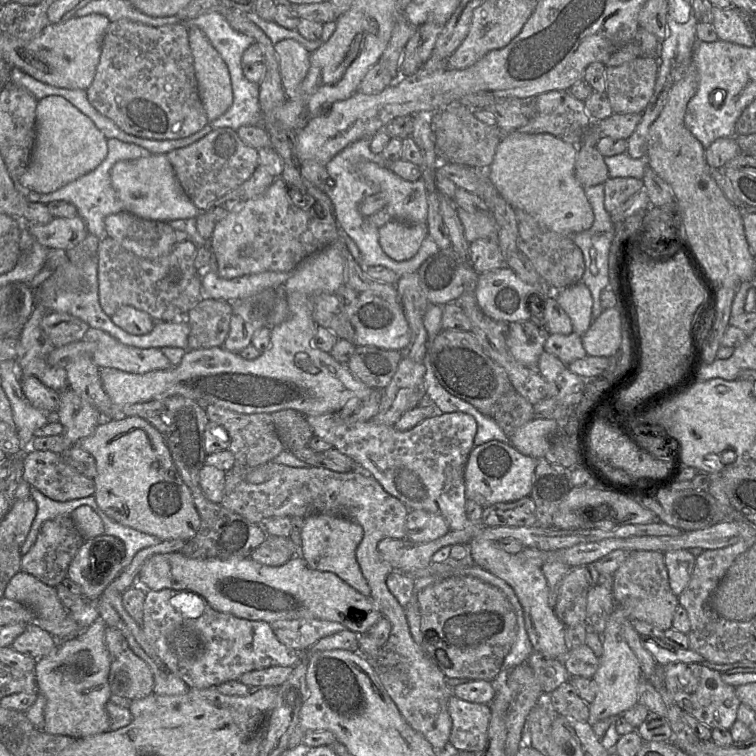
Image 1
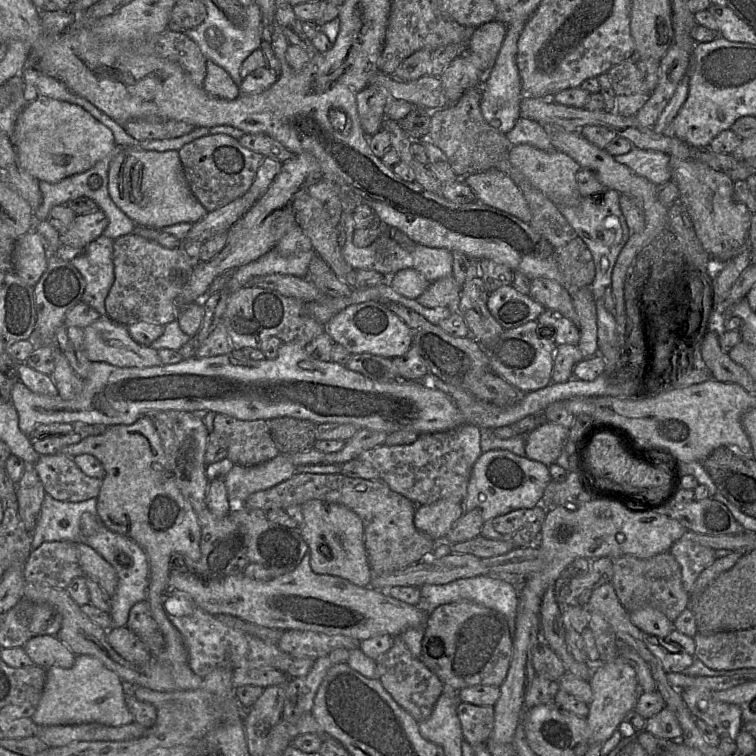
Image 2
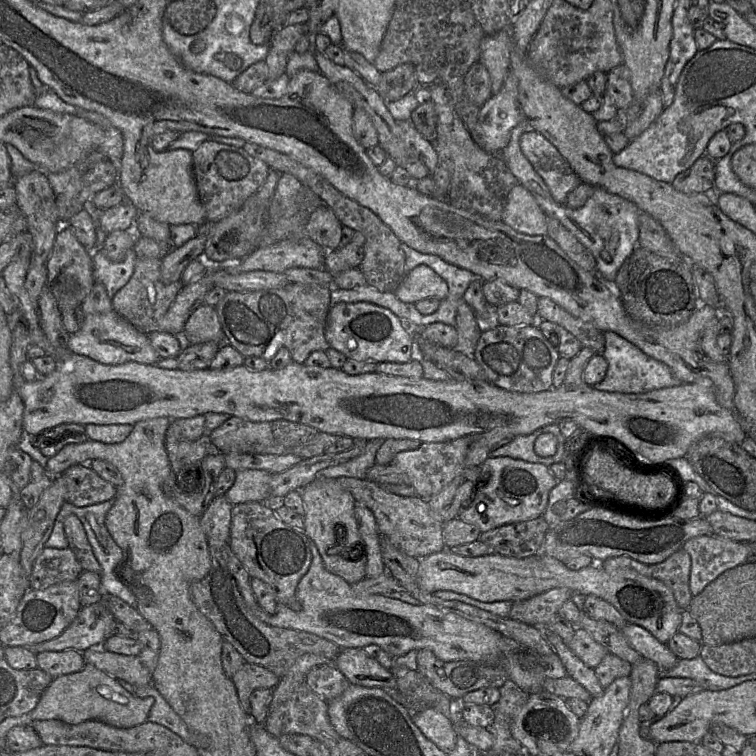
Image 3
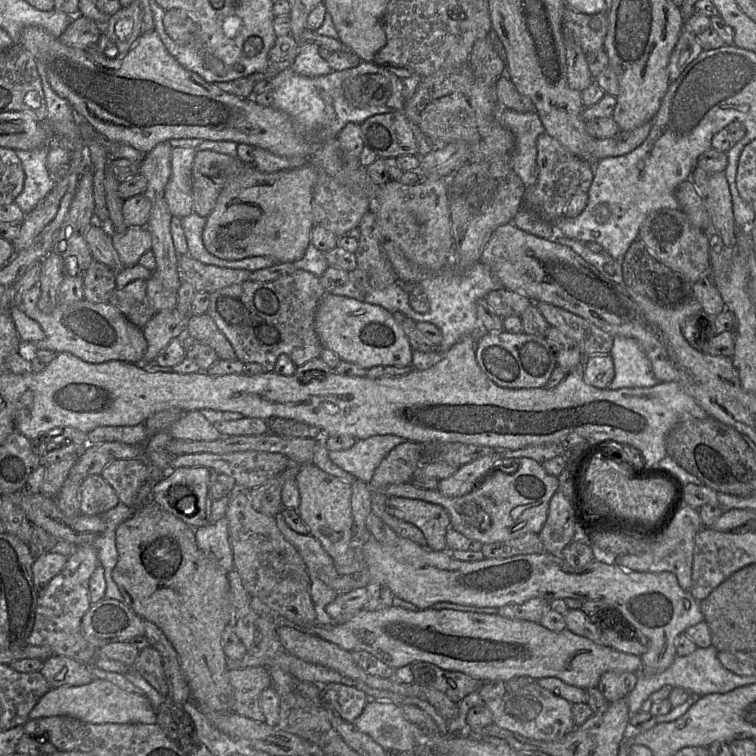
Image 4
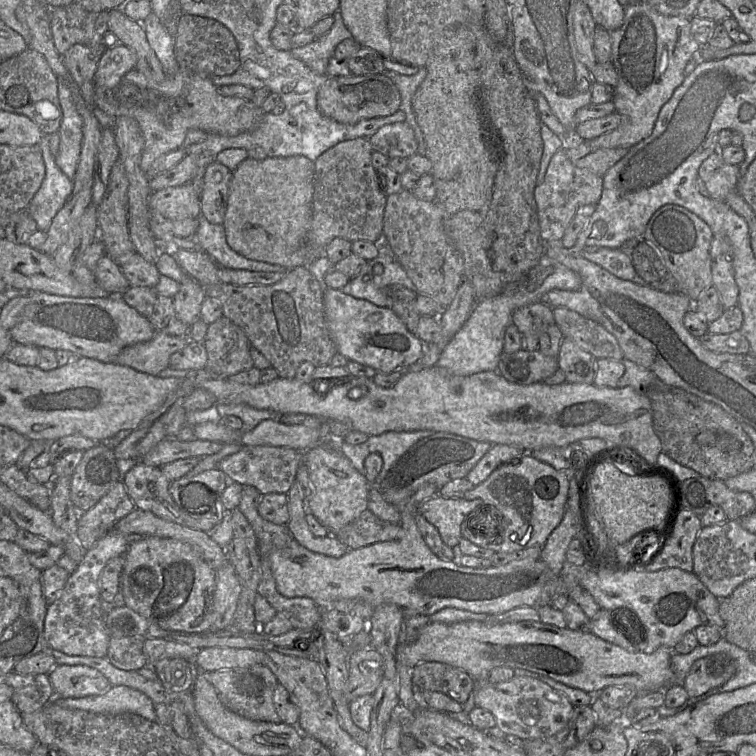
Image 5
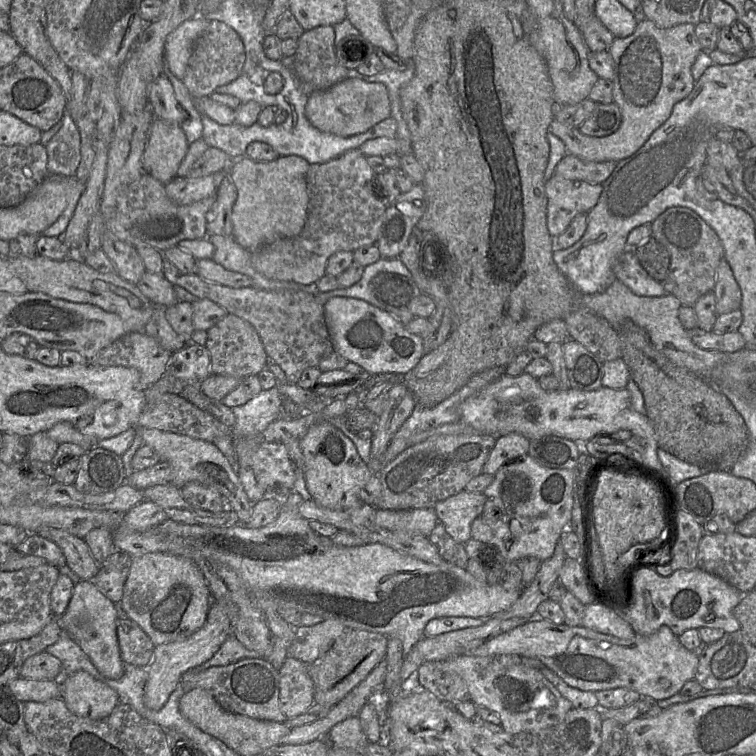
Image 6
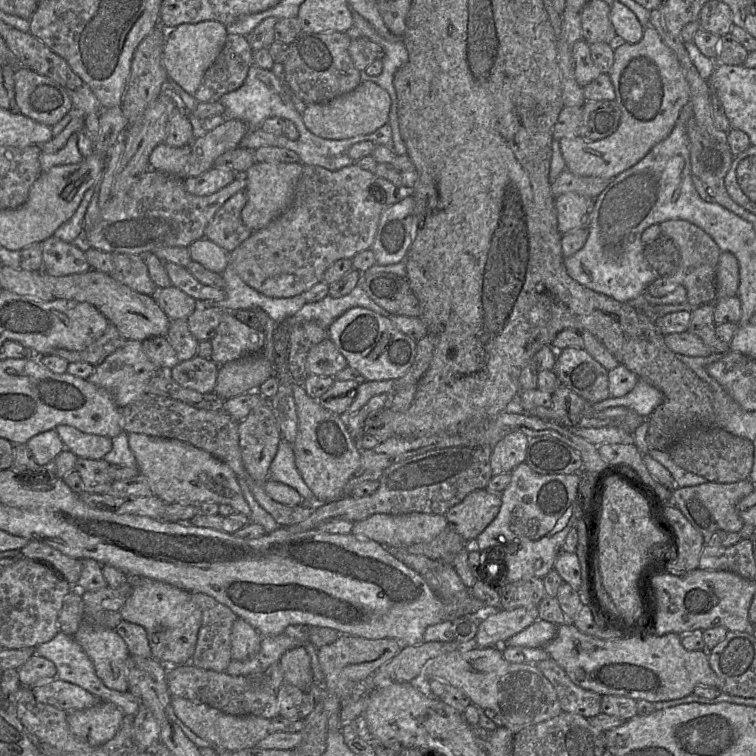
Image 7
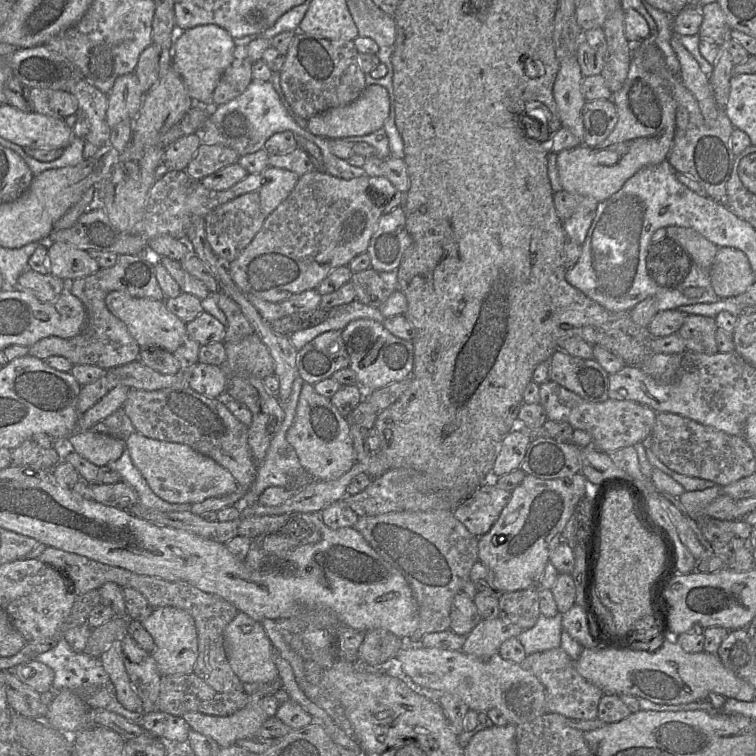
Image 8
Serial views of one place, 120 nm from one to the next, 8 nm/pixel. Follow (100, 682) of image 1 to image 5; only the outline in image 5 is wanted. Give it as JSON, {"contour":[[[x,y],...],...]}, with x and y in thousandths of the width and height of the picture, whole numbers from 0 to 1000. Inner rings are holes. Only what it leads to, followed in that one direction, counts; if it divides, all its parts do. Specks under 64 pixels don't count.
{"contour":[[[163,906],[147,907],[134,919],[110,923],[73,921],[70,930],[90,938],[112,939],[128,944],[181,944],[197,954],[208,954],[204,931],[190,917]]]}

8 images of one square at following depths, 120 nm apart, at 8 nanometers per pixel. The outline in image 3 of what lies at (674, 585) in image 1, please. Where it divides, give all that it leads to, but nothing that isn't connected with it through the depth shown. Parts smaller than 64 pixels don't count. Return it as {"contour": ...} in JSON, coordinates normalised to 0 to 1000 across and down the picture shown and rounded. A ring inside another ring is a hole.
{"contour":[[[929,708],[911,713],[903,720],[902,726],[905,726],[914,738],[911,780],[917,790],[923,787],[951,761],[988,743],[993,735],[993,726],[989,718],[976,717],[947,708]]]}

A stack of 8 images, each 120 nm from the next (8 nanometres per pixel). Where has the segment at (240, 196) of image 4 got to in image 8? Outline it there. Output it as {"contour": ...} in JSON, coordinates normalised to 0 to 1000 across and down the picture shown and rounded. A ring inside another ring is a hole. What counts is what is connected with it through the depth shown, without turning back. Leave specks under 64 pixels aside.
{"contour":[[[354,220],[345,233],[344,274],[354,286],[384,258],[397,234],[386,226],[360,220]]]}

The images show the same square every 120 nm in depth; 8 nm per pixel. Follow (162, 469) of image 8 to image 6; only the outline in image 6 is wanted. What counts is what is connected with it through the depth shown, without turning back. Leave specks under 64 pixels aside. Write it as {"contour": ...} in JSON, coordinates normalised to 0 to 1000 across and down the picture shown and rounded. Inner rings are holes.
{"contour":[[[187,567],[184,573],[189,589],[198,590],[210,602],[213,611],[220,611],[226,616],[225,640],[239,647],[250,638],[262,638],[282,646],[303,661],[307,676],[315,683],[316,693],[325,693],[331,688],[335,665],[323,651],[315,627],[308,620],[306,611],[280,585],[214,571],[208,567]]]}

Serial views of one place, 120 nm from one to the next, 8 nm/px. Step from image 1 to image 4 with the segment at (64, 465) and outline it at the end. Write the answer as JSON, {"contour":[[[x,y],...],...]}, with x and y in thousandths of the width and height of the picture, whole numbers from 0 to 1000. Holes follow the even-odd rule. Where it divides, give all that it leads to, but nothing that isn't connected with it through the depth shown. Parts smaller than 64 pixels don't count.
{"contour":[[[119,628],[107,640],[107,680],[135,680],[159,665],[151,646],[135,628]]]}

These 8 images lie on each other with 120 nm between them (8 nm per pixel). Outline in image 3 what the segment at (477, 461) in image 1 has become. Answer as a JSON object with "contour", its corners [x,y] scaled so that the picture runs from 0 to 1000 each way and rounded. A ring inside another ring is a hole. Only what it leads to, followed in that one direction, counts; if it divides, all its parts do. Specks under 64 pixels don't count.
{"contour":[[[647,604],[636,618],[636,639],[622,664],[604,683],[643,704],[668,693],[692,690],[718,683],[728,649],[738,640],[725,616],[676,604]]]}

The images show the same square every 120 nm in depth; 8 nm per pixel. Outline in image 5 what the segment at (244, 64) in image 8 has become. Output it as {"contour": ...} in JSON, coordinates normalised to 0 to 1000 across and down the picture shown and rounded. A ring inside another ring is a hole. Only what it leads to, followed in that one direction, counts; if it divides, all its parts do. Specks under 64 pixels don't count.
{"contour":[[[239,19],[231,33],[230,52],[238,90],[271,103],[308,98],[319,86],[311,49],[291,29],[258,20]]]}

